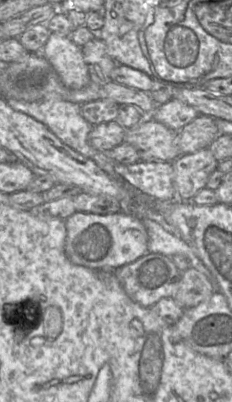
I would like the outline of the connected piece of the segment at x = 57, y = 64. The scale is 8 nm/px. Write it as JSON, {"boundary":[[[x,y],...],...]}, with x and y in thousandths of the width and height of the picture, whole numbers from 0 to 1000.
{"boundary":[[[216,82],[172,132],[216,154],[259,199],[289,219],[336,224],[366,216],[392,201],[379,167],[362,152],[353,117],[328,112],[297,90]]]}

